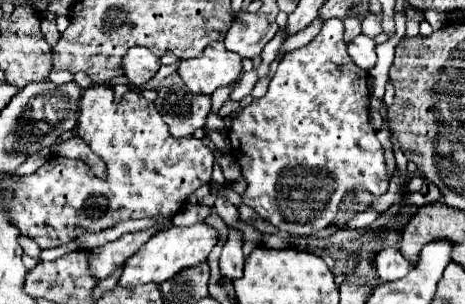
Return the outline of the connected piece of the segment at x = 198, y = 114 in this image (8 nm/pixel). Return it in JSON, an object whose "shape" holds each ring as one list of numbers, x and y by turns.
{"shape":[[184,87,178,91,160,89,156,97,158,113,164,117,164,123,170,127,174,137,192,135,196,129,204,127,206,115,210,113,212,99,210,95,190,95]]}

